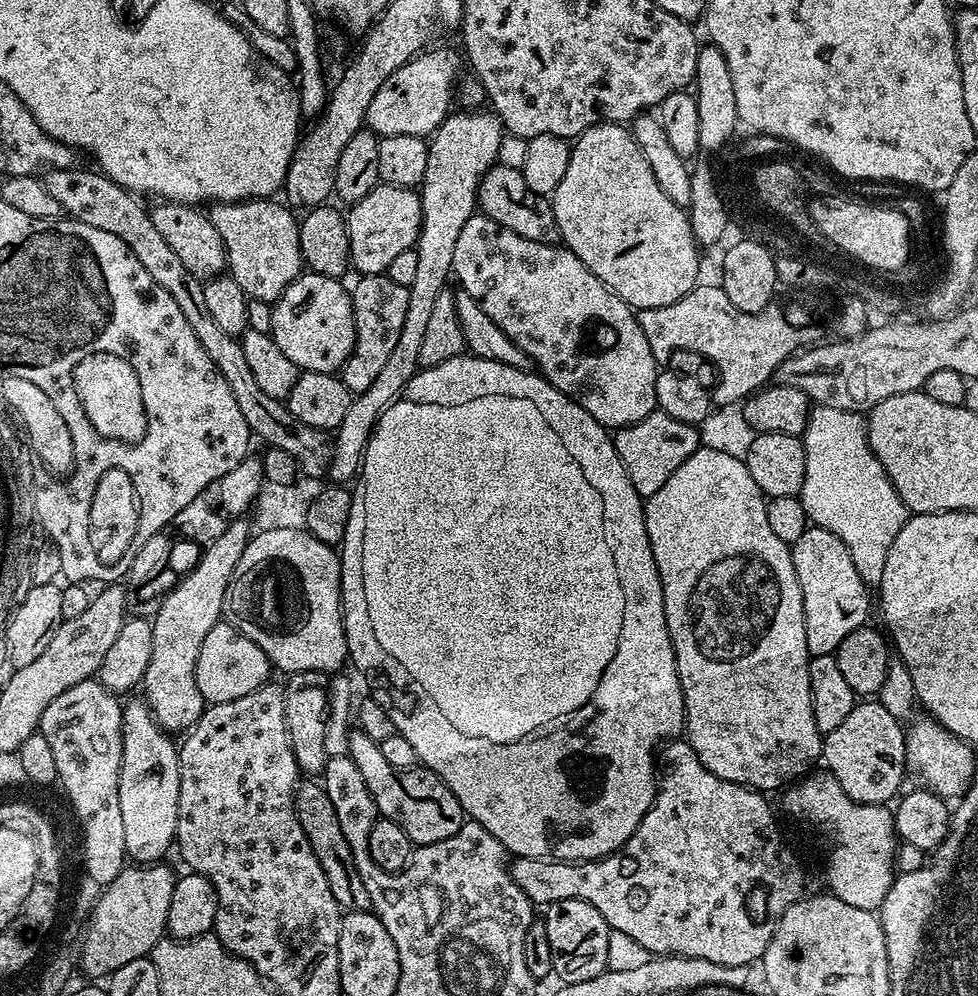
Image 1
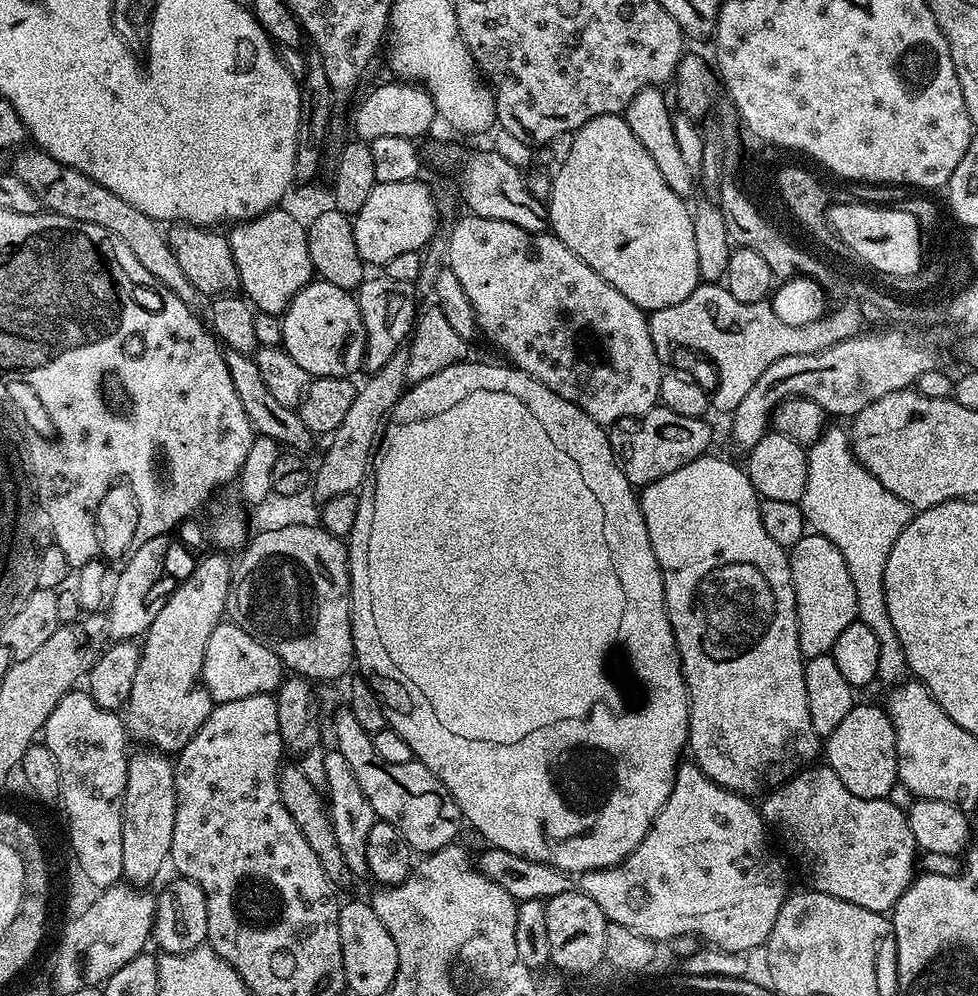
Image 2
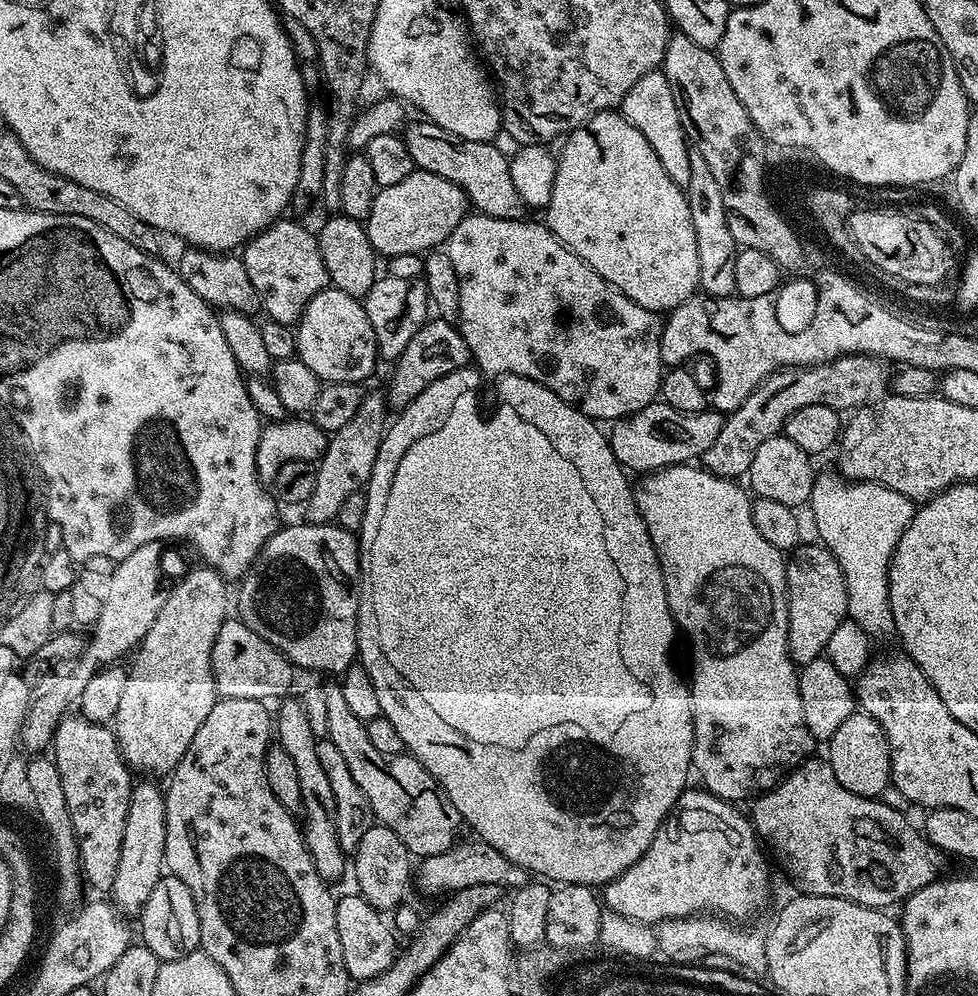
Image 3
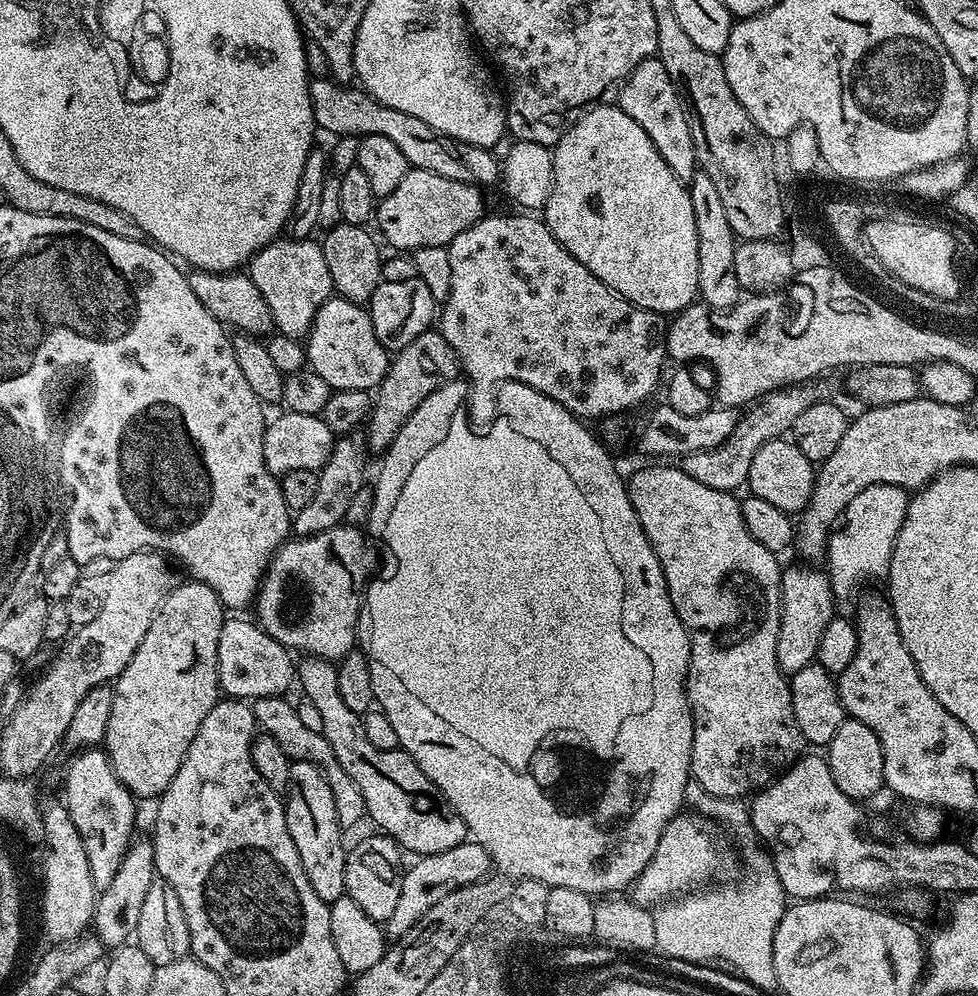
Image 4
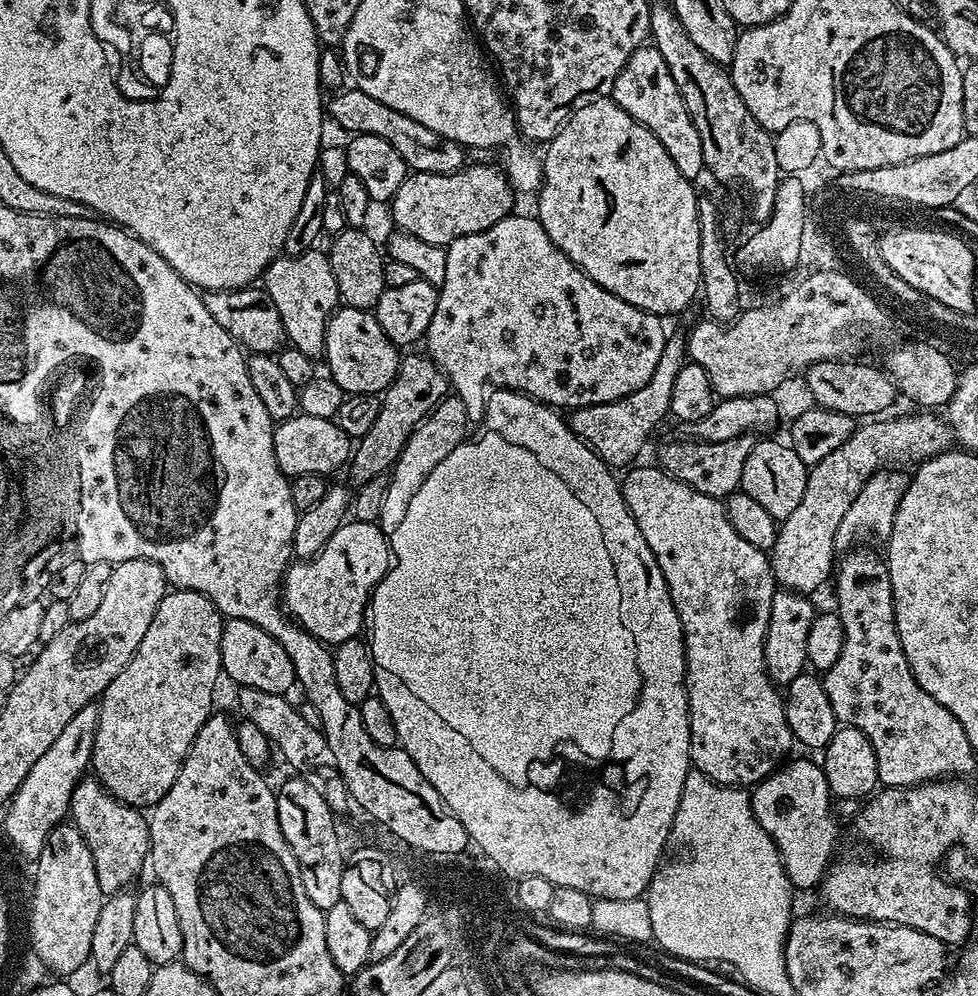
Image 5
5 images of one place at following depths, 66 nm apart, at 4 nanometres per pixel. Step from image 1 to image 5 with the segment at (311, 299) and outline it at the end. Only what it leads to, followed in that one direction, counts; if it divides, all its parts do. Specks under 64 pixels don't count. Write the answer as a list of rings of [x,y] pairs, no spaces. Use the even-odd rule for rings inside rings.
[[[341,306],[328,317],[324,339],[323,363],[328,363],[327,375],[331,376],[345,394],[367,396],[382,394],[394,382],[402,356],[397,345],[382,330],[375,315],[363,308]]]

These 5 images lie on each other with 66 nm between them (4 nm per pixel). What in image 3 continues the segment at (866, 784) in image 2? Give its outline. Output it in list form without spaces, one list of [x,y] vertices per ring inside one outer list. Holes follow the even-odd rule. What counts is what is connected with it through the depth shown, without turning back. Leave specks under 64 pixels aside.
[[[855,711],[838,726],[838,731],[826,742],[826,759],[834,770],[834,778],[859,796],[883,797],[892,783],[892,767],[890,766],[890,746],[882,726],[870,718],[870,714]]]

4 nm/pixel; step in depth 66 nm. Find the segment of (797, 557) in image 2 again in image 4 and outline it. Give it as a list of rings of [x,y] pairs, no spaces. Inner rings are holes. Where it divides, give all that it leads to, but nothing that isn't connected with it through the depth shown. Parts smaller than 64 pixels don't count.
[[[788,568],[780,573],[780,625],[778,626],[778,646],[776,661],[785,674],[802,670],[802,666],[813,663],[816,659],[818,642],[836,612],[836,597],[832,595],[832,583],[828,581],[827,571],[816,568]]]

